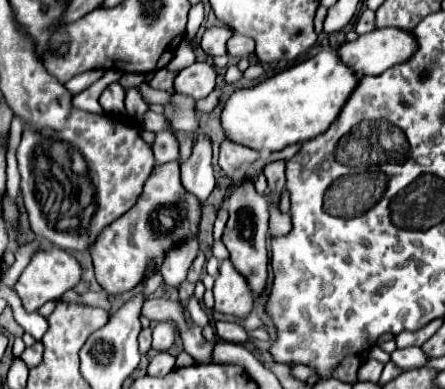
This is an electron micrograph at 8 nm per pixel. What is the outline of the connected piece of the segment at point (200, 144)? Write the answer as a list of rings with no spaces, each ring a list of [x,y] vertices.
[[[197,133],[193,143],[191,157],[181,165],[181,183],[183,187],[197,195],[199,201],[205,201],[215,187],[215,173],[211,163],[211,139],[205,133]]]

